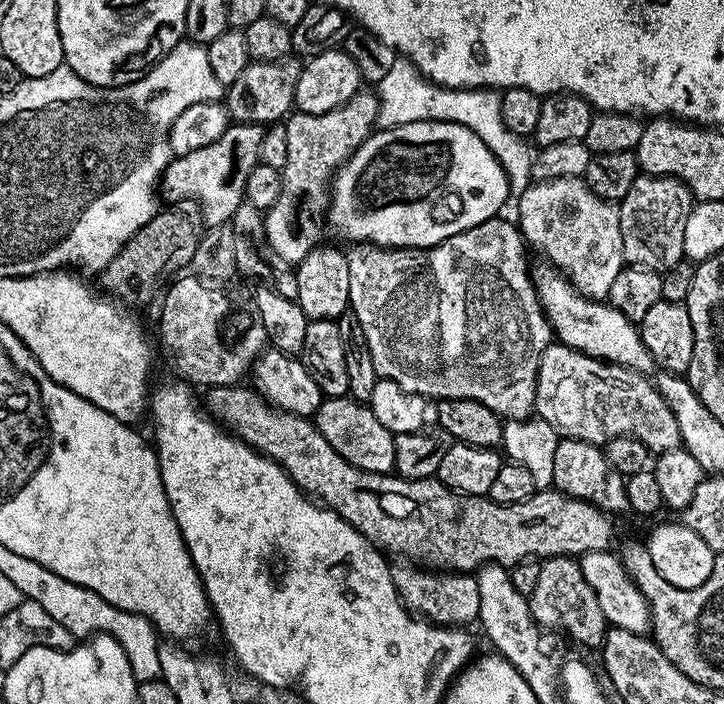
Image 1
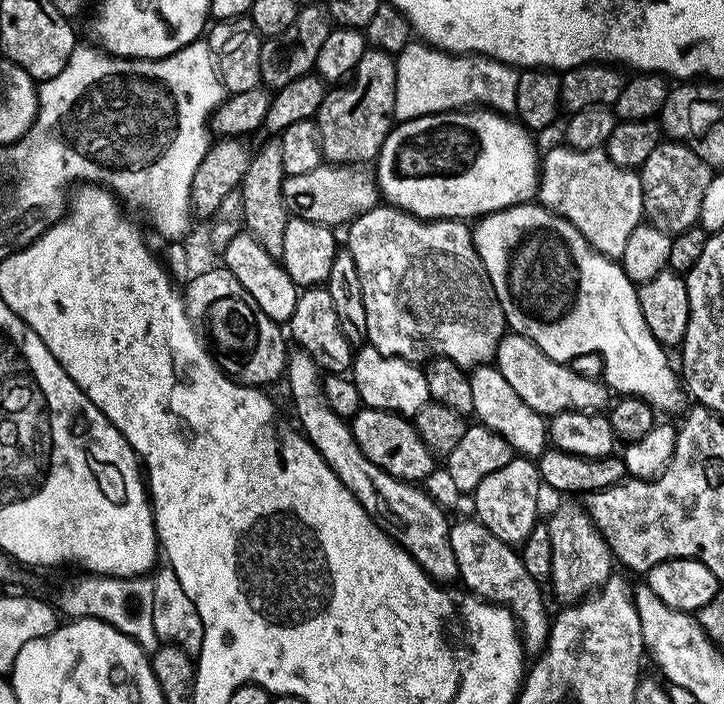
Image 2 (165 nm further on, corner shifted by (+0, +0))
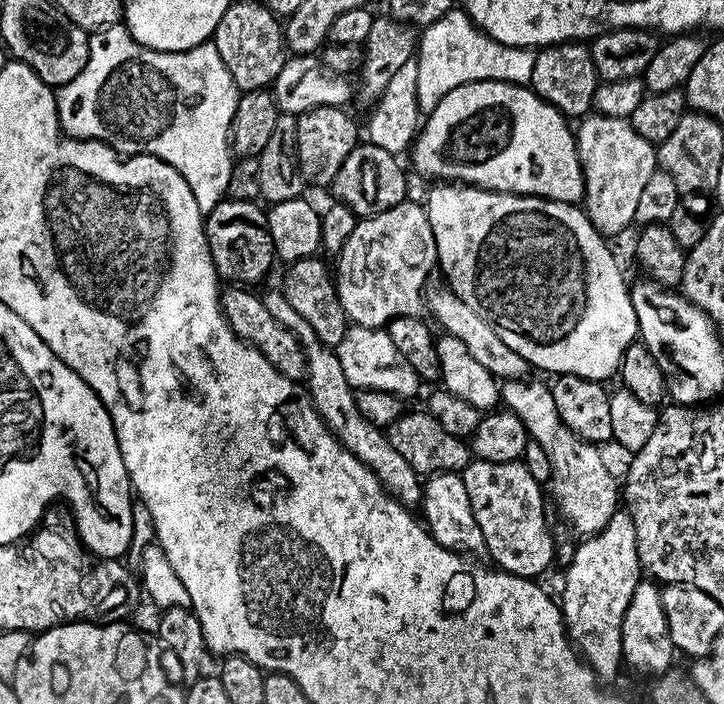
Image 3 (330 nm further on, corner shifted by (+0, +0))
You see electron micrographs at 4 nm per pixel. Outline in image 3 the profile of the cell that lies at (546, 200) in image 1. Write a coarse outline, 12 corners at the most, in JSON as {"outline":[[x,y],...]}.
{"outline":[[628,120],[575,125],[582,207],[613,238],[633,227],[658,170]]}

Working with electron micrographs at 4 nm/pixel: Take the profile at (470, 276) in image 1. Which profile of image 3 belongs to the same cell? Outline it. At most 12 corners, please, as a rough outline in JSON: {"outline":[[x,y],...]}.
{"outline":[[427,207],[361,219],[336,289],[352,324],[420,316],[438,264]]}

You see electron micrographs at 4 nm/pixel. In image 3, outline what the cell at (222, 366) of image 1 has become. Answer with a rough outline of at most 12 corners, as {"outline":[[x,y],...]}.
{"outline":[[228,286],[222,307],[239,340],[286,378],[308,379],[298,338],[263,299]]}

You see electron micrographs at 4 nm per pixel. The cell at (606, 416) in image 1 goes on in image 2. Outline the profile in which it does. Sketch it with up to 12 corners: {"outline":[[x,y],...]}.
{"outline":[[503,336],[494,366],[542,417],[603,413],[609,389]]}

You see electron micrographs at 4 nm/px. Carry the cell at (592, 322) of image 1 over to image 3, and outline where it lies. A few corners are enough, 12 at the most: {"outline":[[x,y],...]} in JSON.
{"outline":[[440,182],[441,267],[533,369],[637,339],[583,207]]}

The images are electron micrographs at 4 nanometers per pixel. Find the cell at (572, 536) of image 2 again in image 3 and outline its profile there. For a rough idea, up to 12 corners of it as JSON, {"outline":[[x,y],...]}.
{"outline":[[503,381],[552,463],[550,489],[577,537],[610,522],[622,492],[600,453],[558,418],[551,387]]}

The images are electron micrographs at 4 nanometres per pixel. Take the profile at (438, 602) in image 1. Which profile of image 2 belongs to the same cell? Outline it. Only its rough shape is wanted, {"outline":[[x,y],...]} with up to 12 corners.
{"outline":[[293,347],[295,423],[362,510],[431,580],[460,571],[452,524],[416,482],[374,466]]}

